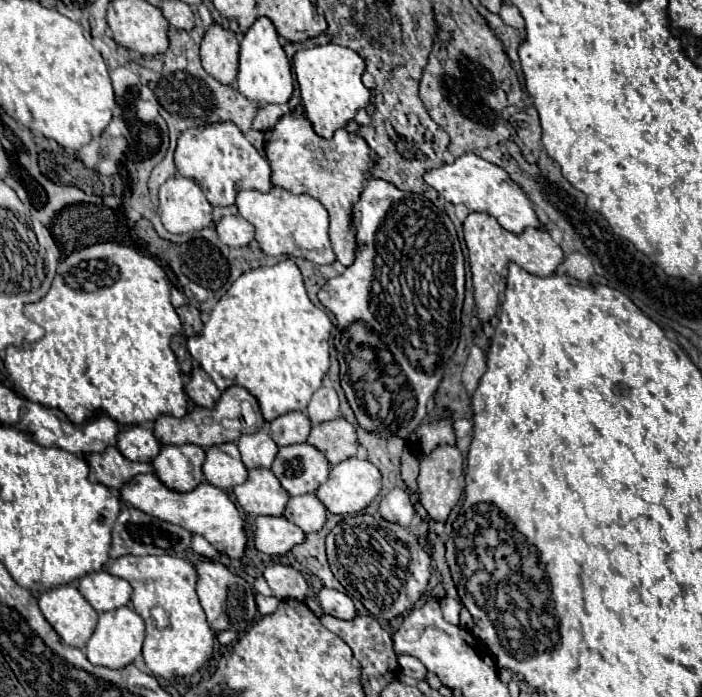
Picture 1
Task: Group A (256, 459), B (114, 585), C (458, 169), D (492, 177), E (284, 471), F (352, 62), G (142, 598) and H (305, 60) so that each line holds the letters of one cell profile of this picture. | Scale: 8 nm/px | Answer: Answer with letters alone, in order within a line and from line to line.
A
B
C D
E
F H
G

